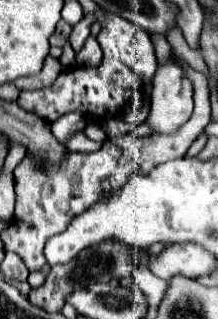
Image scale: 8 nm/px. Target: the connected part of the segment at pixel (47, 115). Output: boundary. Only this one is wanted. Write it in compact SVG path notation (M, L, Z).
M106 29L100 31L98 41L102 41L102 51L104 51L104 59L98 67L74 67L70 71L64 71L58 75L58 79L46 87L46 89L38 89L38 91L22 91L18 97L18 105L22 105L26 111L32 111L36 115L42 115L42 119L46 119L48 123L56 121L58 117L62 117L64 113L76 111L88 119L102 119L102 117L114 117L118 115L124 105L128 103L126 93L126 85L116 87L116 63L118 63L118 47L114 43L114 39L108 35Z

